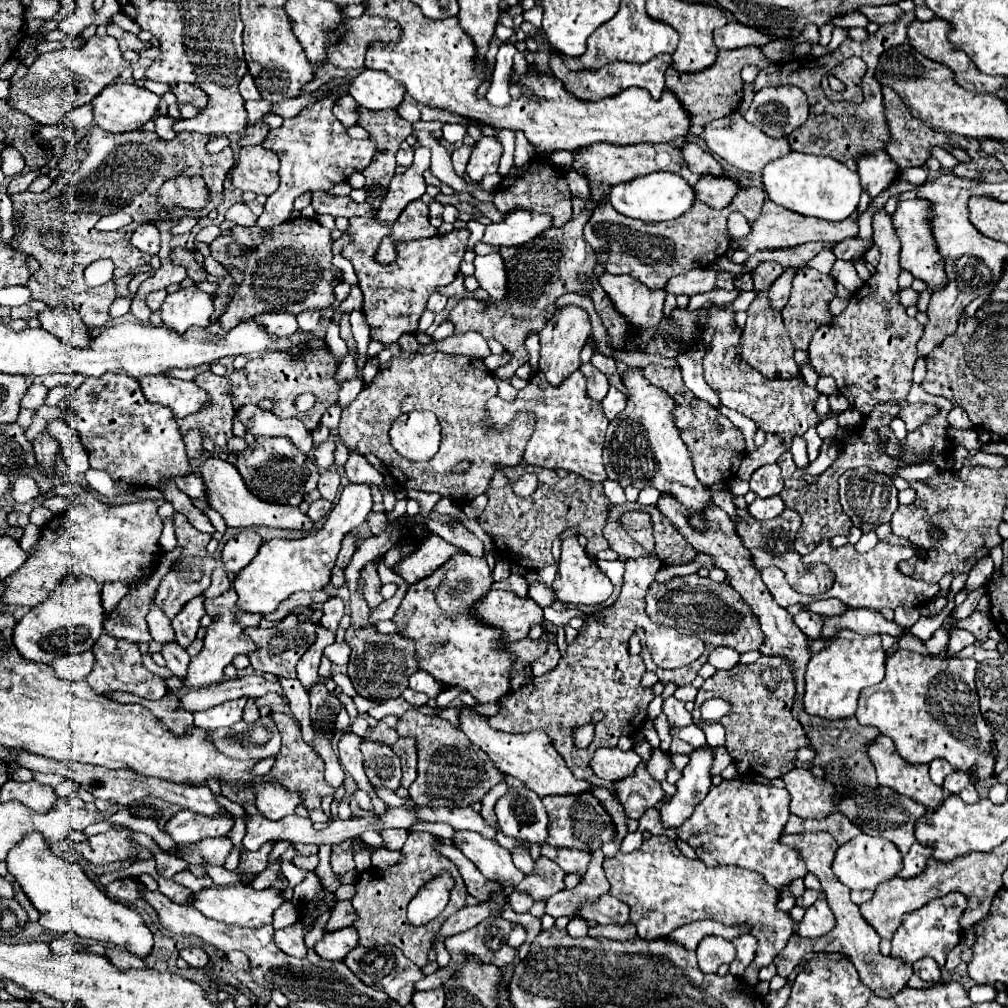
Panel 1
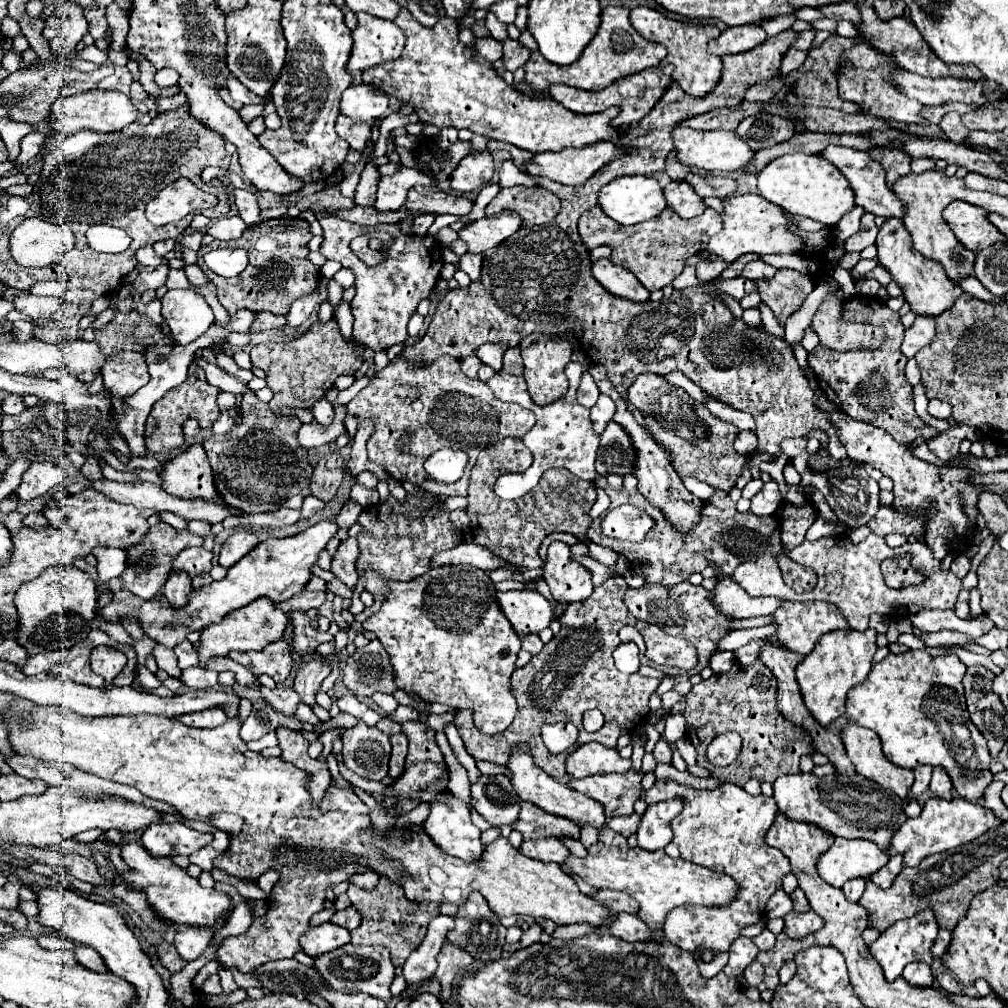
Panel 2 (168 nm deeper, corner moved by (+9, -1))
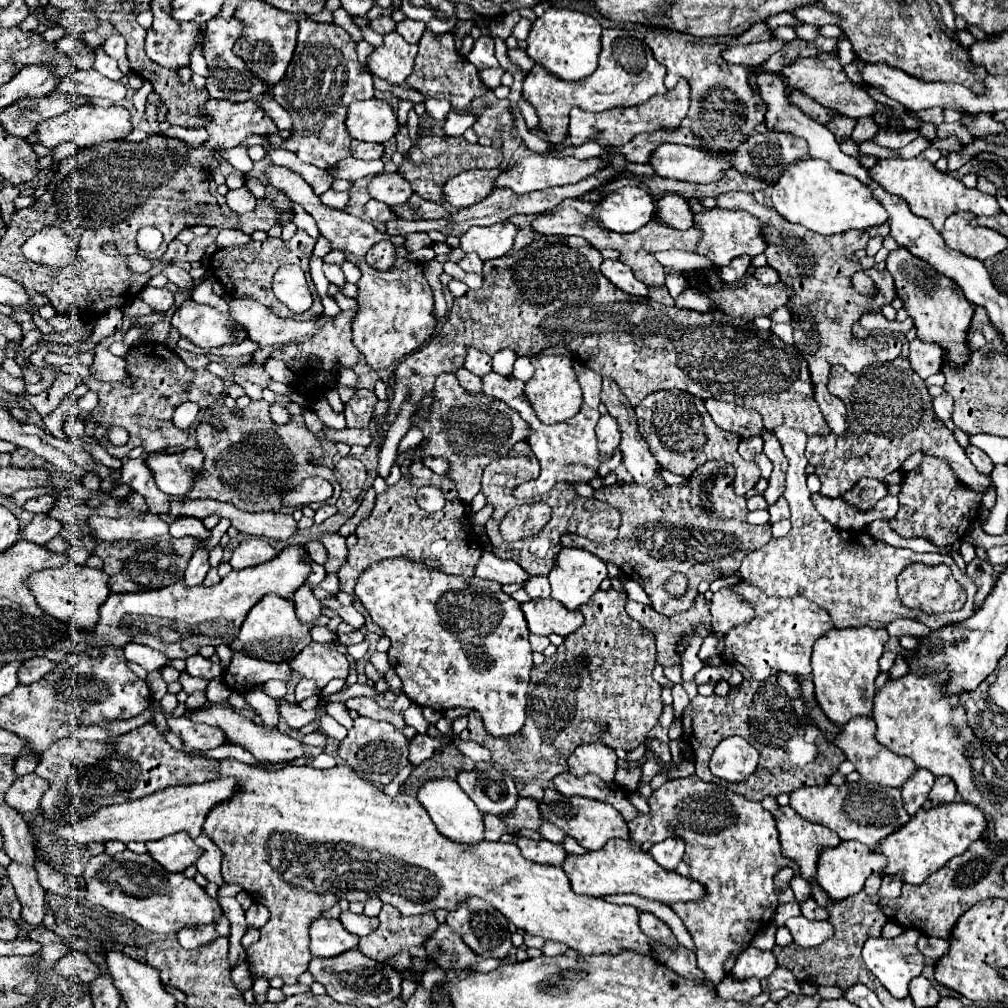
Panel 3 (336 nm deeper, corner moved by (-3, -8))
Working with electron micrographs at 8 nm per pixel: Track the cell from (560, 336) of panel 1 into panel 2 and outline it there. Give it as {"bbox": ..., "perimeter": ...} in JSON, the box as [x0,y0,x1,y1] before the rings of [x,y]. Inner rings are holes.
{"bbox":[521,337,573,405],"perimeter":[[[541,337],[521,351],[525,363],[525,381],[529,385],[529,393],[537,405],[547,405],[567,391],[567,377],[563,373],[573,347],[567,339],[551,339]]]}

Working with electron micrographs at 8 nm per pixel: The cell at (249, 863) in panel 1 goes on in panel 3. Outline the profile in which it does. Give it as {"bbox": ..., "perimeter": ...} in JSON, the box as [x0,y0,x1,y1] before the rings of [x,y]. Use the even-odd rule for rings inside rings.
{"bbox":[205,760,653,984],"perimeter":[[[221,760],[221,776],[235,776],[239,780],[241,792],[237,792],[235,798],[231,798],[229,802],[217,804],[207,820],[205,820],[205,834],[219,846],[219,850],[223,852],[223,880],[229,884],[239,884],[243,886],[245,892],[251,892],[251,896],[265,904],[269,908],[269,922],[259,930],[261,938],[259,942],[255,942],[251,948],[247,948],[247,962],[251,966],[251,976],[259,978],[265,976],[267,980],[281,976],[285,980],[285,984],[295,984],[299,974],[303,974],[307,970],[307,964],[311,960],[311,952],[309,952],[309,924],[319,918],[323,914],[323,910],[331,908],[333,904],[337,904],[339,898],[349,898],[349,902],[367,902],[369,898],[377,896],[381,898],[383,904],[391,904],[395,908],[399,908],[399,912],[403,916],[417,916],[417,914],[425,914],[425,912],[433,912],[437,908],[445,908],[445,910],[453,910],[457,908],[457,904],[469,896],[479,896],[483,900],[487,900],[489,904],[493,904],[499,912],[503,912],[503,916],[513,922],[519,930],[523,930],[525,934],[531,936],[543,936],[545,940],[553,940],[553,942],[563,942],[567,944],[571,950],[575,950],[579,956],[587,956],[587,954],[615,954],[621,950],[635,950],[647,956],[653,956],[653,948],[649,948],[649,936],[645,936],[639,928],[639,918],[637,918],[637,908],[633,906],[617,906],[617,904],[609,904],[603,898],[593,898],[593,896],[579,896],[571,890],[571,884],[565,876],[565,872],[559,866],[543,866],[543,864],[535,864],[529,862],[521,856],[521,852],[517,850],[517,846],[511,844],[503,844],[503,842],[487,842],[481,840],[481,844],[457,844],[445,836],[441,836],[435,828],[435,824],[429,820],[429,814],[425,812],[425,808],[421,808],[421,804],[409,796],[409,794],[397,794],[395,798],[383,794],[377,786],[361,780],[349,766],[335,766],[329,770],[315,770],[311,766],[285,766],[281,770],[263,770],[263,768],[255,768],[237,760]],[[277,832],[277,842],[269,842],[269,836]]]}

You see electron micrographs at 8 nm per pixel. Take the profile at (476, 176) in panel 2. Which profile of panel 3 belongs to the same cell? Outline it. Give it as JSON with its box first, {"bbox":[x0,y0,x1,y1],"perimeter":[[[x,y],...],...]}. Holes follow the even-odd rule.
{"bbox":[443,170,501,208],"perimeter":[[[471,170],[461,172],[443,186],[443,198],[453,208],[467,208],[481,202],[489,190],[493,190],[493,178],[501,170]]]}

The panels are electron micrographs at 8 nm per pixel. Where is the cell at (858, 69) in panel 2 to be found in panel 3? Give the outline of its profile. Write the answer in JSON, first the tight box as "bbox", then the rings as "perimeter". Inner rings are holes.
{"bbox":[781,54,885,118],"perimeter":[[[819,54],[817,58],[795,60],[793,64],[781,68],[781,76],[785,76],[785,80],[789,82],[789,86],[793,90],[809,96],[811,100],[815,100],[823,108],[831,108],[837,114],[843,114],[843,116],[849,116],[849,118],[863,118],[863,116],[871,116],[875,112],[885,110],[881,104],[877,104],[873,98],[867,96],[863,84],[853,84],[843,74],[843,66],[839,64],[837,54]]]}

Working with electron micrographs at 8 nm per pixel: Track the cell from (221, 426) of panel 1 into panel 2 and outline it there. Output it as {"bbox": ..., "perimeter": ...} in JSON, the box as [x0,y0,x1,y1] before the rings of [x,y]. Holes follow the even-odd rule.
{"bbox":[145,365,221,453],"perimeter":[[[189,365],[189,377],[185,383],[177,385],[175,389],[171,389],[161,401],[157,401],[157,405],[153,405],[151,413],[149,413],[149,431],[145,435],[147,441],[147,449],[151,453],[171,453],[173,449],[183,445],[183,433],[181,433],[181,425],[185,419],[193,417],[199,421],[199,425],[203,429],[211,429],[213,423],[219,417],[219,407],[217,407],[217,395],[221,391],[213,385],[207,383],[205,373],[199,365]]]}

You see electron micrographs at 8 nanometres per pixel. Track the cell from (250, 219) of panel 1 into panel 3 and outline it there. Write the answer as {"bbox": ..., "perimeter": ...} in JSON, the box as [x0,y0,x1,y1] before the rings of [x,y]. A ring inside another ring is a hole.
{"bbox":[215,228,251,248],"perimeter":[[[227,228],[227,230],[221,230],[215,238],[215,244],[217,248],[237,248],[237,246],[243,246],[247,244],[251,238],[239,230],[233,230],[233,228]]]}

